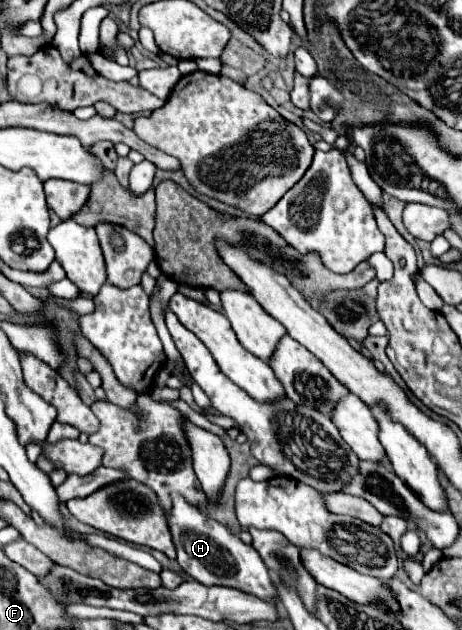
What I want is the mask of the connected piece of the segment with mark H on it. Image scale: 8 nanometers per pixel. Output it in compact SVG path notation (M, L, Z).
M179 495L173 497L173 509L167 513L167 519L177 547L177 563L187 575L203 585L225 585L243 593L253 593L263 601L279 603L277 587L271 581L259 553L251 545L245 545L237 535L229 533L221 523L207 517L203 511L187 505L187 501Z

